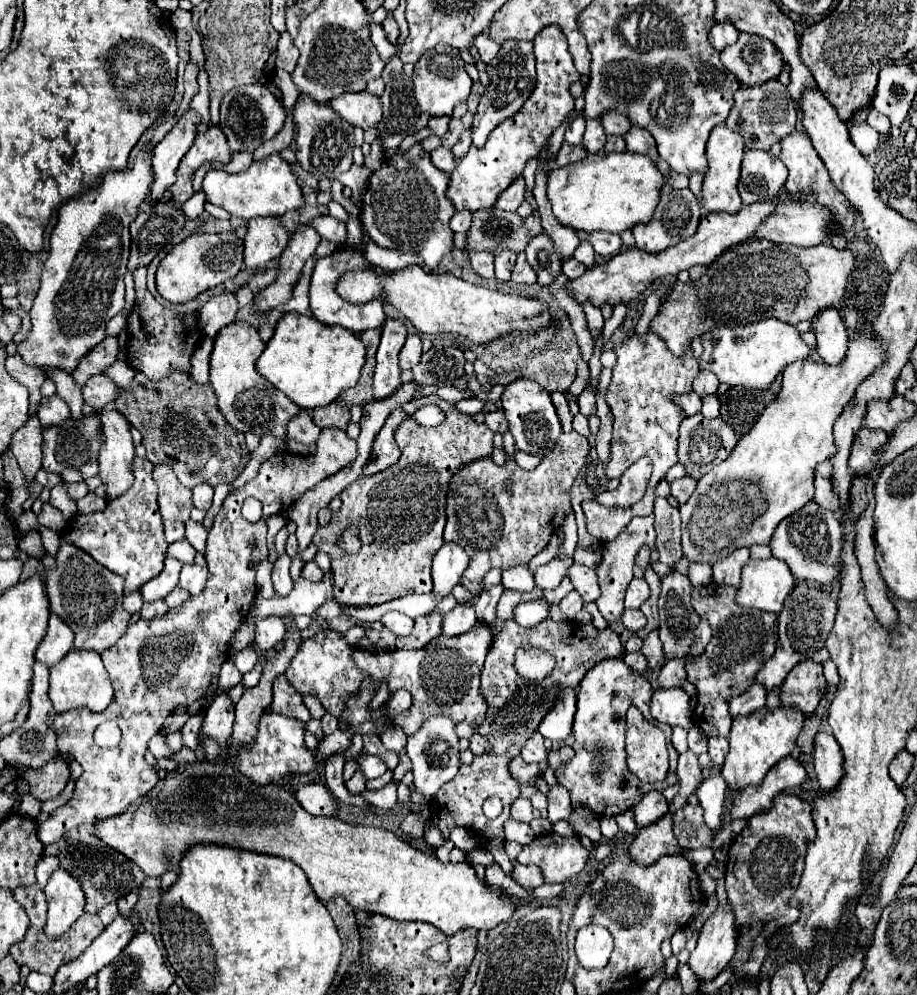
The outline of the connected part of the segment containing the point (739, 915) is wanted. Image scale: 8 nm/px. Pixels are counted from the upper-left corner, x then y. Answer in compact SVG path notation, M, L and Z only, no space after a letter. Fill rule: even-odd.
M778 794L770 812L748 820L728 850L726 892L736 912L738 946L732 962L732 978L738 974L758 976L768 956L768 940L786 924L798 918L798 908L786 906L798 888L806 846L816 838L812 806L796 794Z

